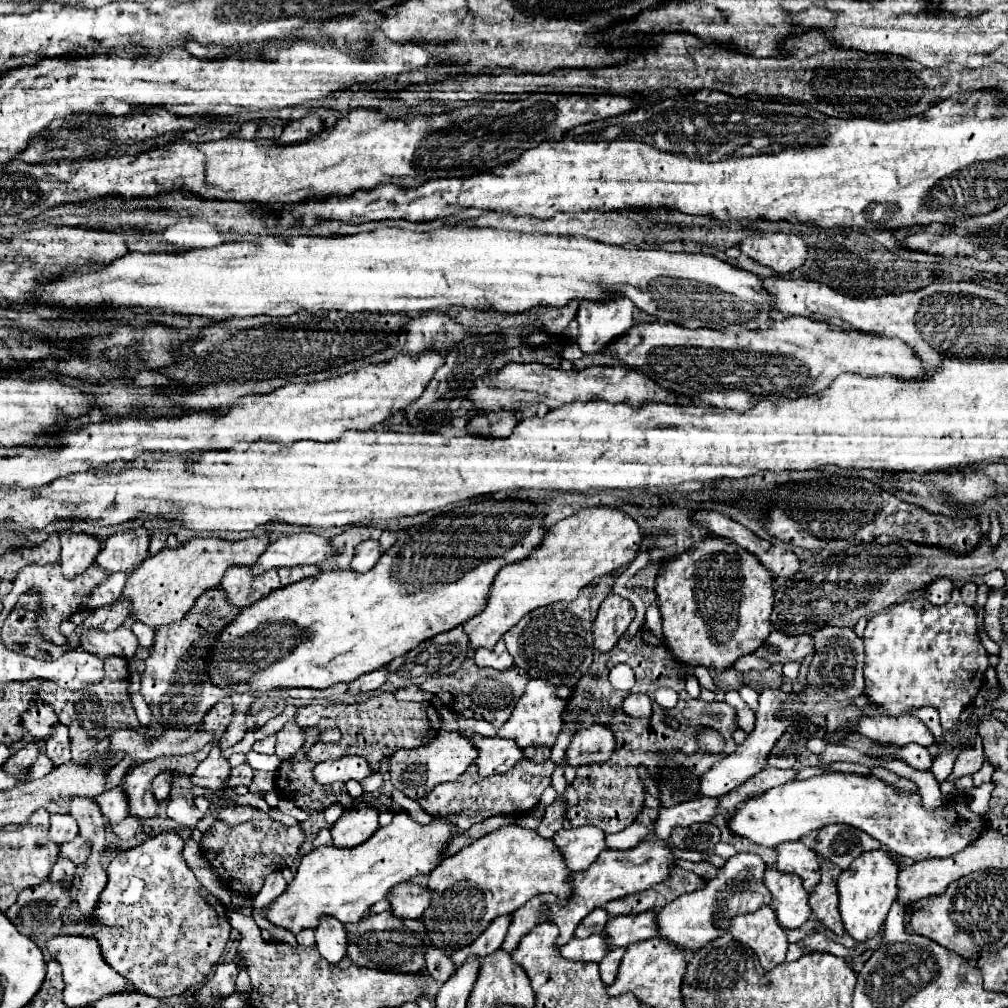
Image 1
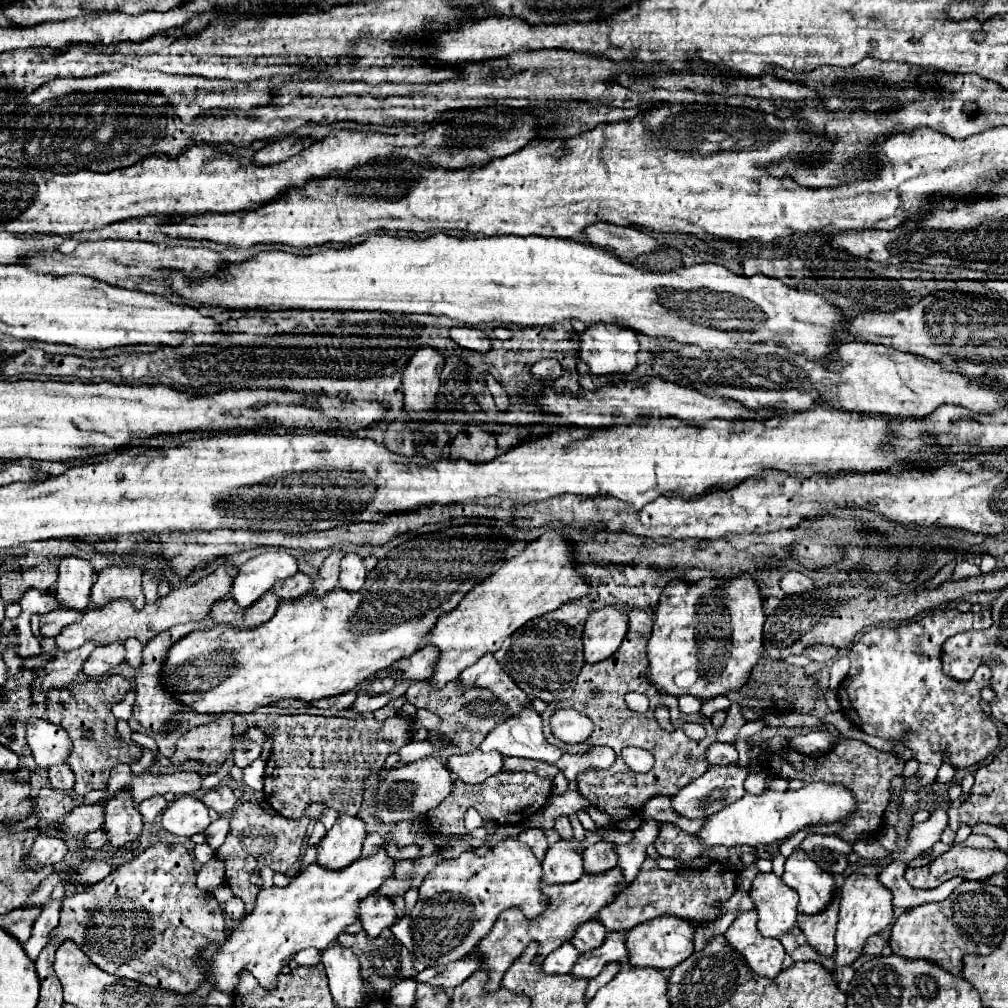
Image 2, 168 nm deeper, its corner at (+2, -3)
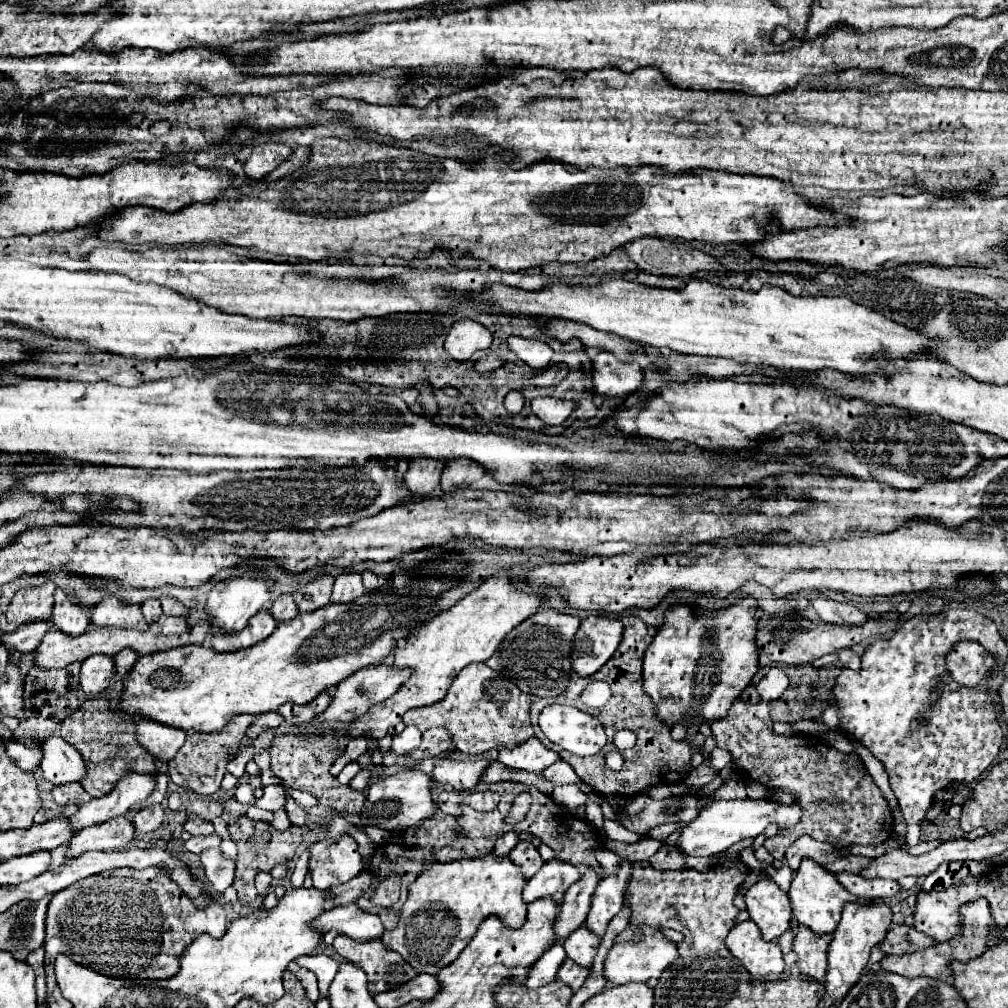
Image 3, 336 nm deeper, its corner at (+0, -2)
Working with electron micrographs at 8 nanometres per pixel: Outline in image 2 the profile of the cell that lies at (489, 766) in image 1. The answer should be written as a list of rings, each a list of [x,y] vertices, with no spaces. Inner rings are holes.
[[[478,748],[466,754],[456,754],[448,758],[446,768],[454,778],[466,782],[466,784],[480,784],[488,776],[494,776],[502,770],[502,756],[496,752],[480,752]]]

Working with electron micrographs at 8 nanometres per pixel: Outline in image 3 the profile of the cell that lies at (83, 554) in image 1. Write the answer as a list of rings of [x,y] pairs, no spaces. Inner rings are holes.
[[[58,589],[58,593],[54,595],[54,611],[52,611],[52,621],[54,625],[68,633],[68,635],[82,635],[90,623],[90,609],[86,605],[74,603],[70,599],[68,593],[64,593],[64,589]]]

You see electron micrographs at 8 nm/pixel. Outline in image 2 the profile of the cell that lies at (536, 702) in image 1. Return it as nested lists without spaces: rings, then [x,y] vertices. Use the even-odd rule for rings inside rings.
[[[524,708],[520,716],[512,716],[488,732],[480,744],[480,750],[498,750],[502,756],[518,756],[548,764],[556,764],[556,760],[562,756],[558,746],[546,742],[542,734],[542,718],[530,708]]]

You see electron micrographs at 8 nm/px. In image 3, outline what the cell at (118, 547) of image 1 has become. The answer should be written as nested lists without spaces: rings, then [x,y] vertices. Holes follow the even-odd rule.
[[[106,595],[92,611],[92,623],[102,627],[134,627],[146,629],[140,603],[124,603],[116,595]]]

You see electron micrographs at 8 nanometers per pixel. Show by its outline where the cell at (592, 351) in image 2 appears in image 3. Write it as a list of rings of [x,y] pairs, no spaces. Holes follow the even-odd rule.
[[[600,351],[594,357],[592,379],[596,393],[608,397],[628,395],[642,387],[642,369],[638,363],[620,363],[612,353]]]

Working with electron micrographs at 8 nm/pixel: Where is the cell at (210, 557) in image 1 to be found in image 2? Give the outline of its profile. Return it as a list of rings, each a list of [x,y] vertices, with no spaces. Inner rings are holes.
[[[220,566],[214,574],[206,576],[204,580],[200,580],[194,586],[178,586],[172,588],[170,594],[166,598],[158,598],[156,604],[152,606],[144,606],[144,610],[136,612],[132,610],[132,606],[128,606],[128,602],[112,602],[108,604],[104,610],[90,610],[84,614],[84,618],[68,624],[58,636],[56,636],[56,644],[58,650],[62,652],[72,652],[76,648],[80,648],[84,642],[92,640],[98,646],[108,646],[112,642],[124,642],[128,638],[136,638],[142,644],[150,642],[154,636],[158,636],[160,632],[168,630],[174,624],[184,624],[184,622],[196,622],[202,620],[210,614],[212,604],[218,600],[226,600],[230,594],[230,582],[232,582],[232,574],[234,568],[232,566]]]

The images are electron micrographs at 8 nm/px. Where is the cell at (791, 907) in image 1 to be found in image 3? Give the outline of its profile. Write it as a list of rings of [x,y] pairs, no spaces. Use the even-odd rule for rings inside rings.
[[[760,873],[760,879],[746,891],[744,899],[750,919],[758,923],[766,941],[778,939],[790,927],[790,897],[766,873]]]

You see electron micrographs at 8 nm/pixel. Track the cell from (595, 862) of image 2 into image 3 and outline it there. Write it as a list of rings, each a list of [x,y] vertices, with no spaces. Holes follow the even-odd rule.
[[[588,867],[586,873],[574,885],[570,885],[556,919],[556,939],[566,939],[586,921],[586,915],[590,911],[590,899],[594,895],[594,889],[598,887],[598,881],[598,869]]]

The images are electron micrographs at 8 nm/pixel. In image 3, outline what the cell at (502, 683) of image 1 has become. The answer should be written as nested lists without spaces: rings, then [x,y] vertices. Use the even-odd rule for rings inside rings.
[[[434,727],[424,731],[422,745],[410,753],[414,759],[428,759],[428,757],[440,757],[446,751],[454,749],[454,741],[450,741],[450,733],[442,727]]]

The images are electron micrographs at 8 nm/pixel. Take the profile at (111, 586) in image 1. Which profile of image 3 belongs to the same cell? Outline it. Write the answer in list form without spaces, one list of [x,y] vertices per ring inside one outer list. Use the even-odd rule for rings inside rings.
[[[30,621],[30,625],[22,625],[16,629],[16,633],[2,637],[2,641],[6,643],[8,649],[14,651],[34,651],[38,647],[38,641],[42,641],[42,637],[46,635],[46,629],[50,629],[50,621]]]

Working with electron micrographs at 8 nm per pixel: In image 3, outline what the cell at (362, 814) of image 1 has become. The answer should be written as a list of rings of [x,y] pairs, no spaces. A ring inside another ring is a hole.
[[[344,833],[336,841],[324,839],[310,847],[310,873],[314,887],[328,889],[350,881],[362,871],[362,857],[352,835]]]

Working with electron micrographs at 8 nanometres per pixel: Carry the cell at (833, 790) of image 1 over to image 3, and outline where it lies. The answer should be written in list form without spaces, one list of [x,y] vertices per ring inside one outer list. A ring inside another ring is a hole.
[[[734,799],[734,801],[716,801],[714,805],[708,805],[700,811],[700,815],[684,827],[678,847],[686,855],[698,855],[698,857],[710,857],[726,851],[734,843],[742,839],[754,839],[758,837],[768,825],[776,823],[778,829],[790,829],[798,823],[802,817],[802,807],[798,803],[784,805],[774,799]]]

